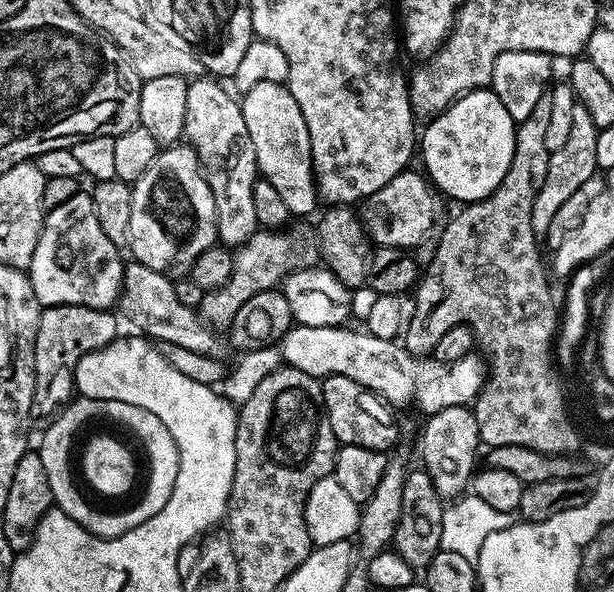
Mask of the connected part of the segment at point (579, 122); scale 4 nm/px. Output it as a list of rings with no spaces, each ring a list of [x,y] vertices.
[[[581,103],[574,105],[574,114],[570,117],[570,134],[562,144],[562,149],[552,152],[550,169],[546,169],[546,181],[542,181],[542,189],[538,189],[538,197],[534,197],[532,224],[537,237],[542,237],[548,231],[550,217],[558,213],[558,209],[570,197],[570,193],[578,193],[578,189],[591,184],[592,174],[598,171],[595,151],[598,149],[598,128],[590,118],[590,113]]]

